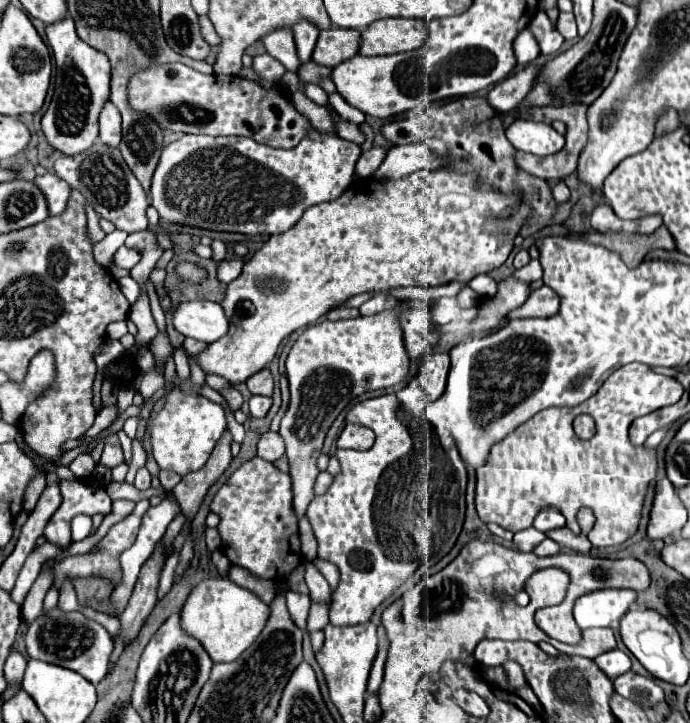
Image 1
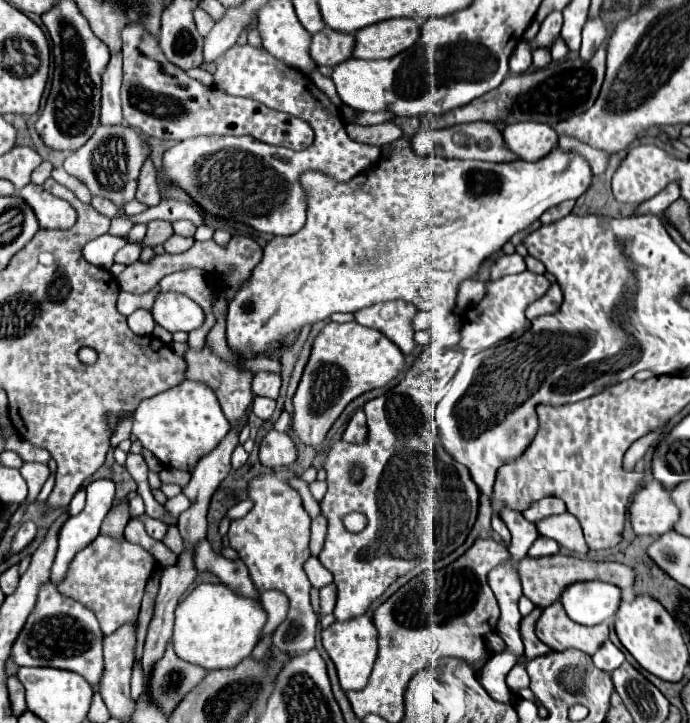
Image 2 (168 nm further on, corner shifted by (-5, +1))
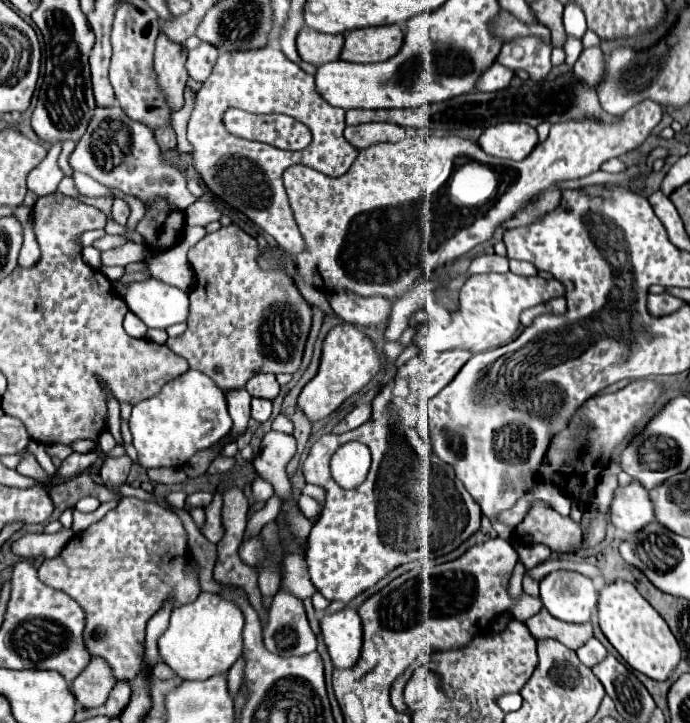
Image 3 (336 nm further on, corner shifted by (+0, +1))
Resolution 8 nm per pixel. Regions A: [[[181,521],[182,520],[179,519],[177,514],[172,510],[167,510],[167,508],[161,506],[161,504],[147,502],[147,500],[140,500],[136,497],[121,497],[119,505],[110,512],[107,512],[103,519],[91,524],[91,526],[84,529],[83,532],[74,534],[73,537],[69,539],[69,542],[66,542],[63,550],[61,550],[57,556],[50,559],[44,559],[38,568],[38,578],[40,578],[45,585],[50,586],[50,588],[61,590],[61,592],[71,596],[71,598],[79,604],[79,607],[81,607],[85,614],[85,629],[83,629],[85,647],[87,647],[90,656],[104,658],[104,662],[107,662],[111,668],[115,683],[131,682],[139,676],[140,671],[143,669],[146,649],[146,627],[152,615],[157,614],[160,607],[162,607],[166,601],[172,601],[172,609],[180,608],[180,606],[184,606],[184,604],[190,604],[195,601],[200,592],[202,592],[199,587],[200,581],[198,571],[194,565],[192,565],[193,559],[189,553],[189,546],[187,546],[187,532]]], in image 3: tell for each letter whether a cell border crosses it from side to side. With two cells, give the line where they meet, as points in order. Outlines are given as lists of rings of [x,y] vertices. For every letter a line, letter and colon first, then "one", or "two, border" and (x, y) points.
A: one

